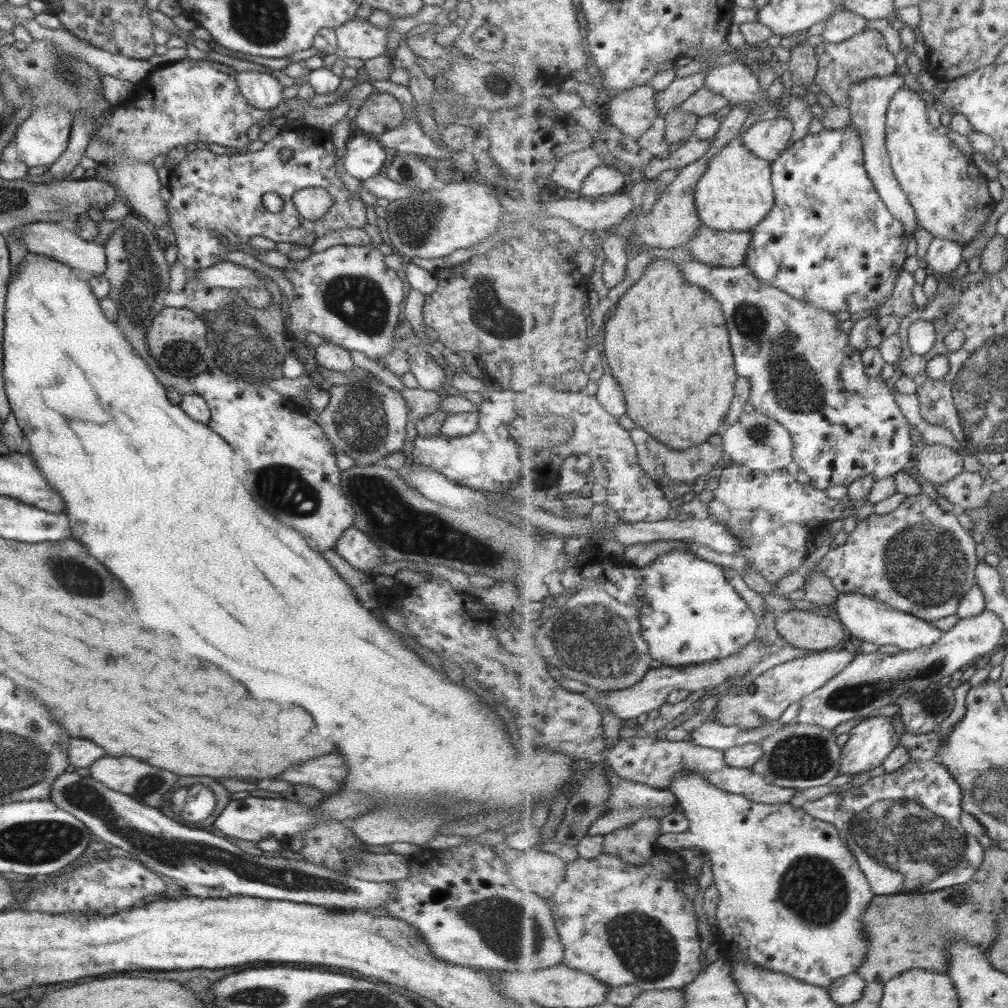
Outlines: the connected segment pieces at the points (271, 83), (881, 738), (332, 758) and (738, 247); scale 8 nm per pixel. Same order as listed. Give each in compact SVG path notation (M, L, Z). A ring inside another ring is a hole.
M241 71L236 74L236 83L242 97L256 109L274 109L282 101L282 87L269 73Z
M875 716L863 720L849 733L849 739L842 748L840 774L859 774L881 766L883 760L897 748L901 735L895 732L891 717Z
M325 754L313 760L307 760L299 766L285 768L277 779L285 780L290 784L309 785L319 789L323 794L335 792L344 781L347 766L343 764L341 756L335 754Z
M703 225L685 247L706 265L736 267L745 265L751 239L750 231L720 231Z

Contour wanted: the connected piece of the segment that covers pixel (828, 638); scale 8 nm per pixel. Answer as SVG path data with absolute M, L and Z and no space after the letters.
M794 608L778 613L775 628L793 646L812 652L840 648L851 639L846 626L835 616L820 616L803 609Z

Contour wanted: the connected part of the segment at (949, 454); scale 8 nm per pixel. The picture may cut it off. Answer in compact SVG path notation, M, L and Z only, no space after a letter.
M923 444L917 447L914 461L914 472L933 485L948 483L965 472L963 458L949 446Z

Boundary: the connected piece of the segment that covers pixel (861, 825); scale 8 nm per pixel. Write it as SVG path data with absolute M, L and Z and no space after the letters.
M932 758L931 760L925 760L919 762L908 761L902 767L899 767L896 771L891 773L883 773L878 777L873 777L858 786L858 787L847 787L846 791L840 793L833 793L823 798L805 803L802 807L815 818L824 820L834 824L841 832L845 832L845 844L848 849L852 852L852 855L857 858L857 864L859 868L863 870L869 887L873 890L873 894L879 895L893 895L900 894L902 891L905 892L920 892L929 893L934 891L943 890L943 888L951 888L959 883L967 883L973 879L977 869L981 868L986 855L986 849L991 845L991 838L986 835L979 835L975 837L967 833L967 830L963 828L961 824L961 814L963 814L963 789L961 785L955 780L955 777L950 773L950 770L940 761L939 758Z

